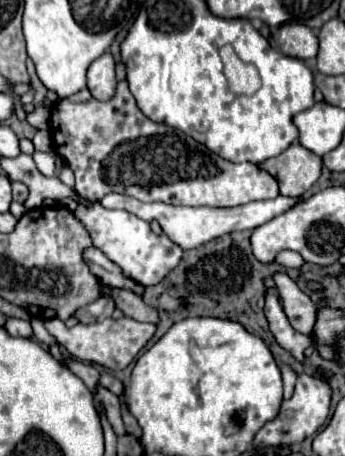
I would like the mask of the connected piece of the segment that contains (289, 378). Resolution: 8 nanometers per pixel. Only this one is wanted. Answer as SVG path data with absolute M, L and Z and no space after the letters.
M282 365L282 381L284 381L284 399L290 399L294 393L294 383L296 383L296 373L292 371L290 365Z

